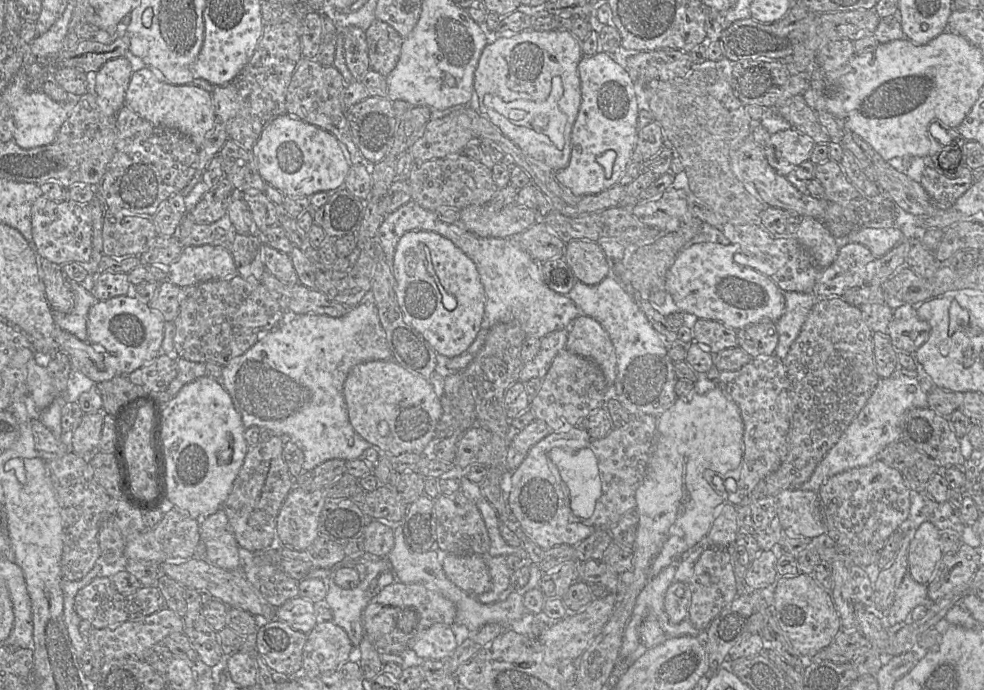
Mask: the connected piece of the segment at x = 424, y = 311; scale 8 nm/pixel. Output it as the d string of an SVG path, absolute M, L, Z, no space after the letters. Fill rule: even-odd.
M433 231L406 232L398 241L392 271L395 293L405 321L420 332L436 353L453 358L464 353L475 340L485 312L486 295L475 263L451 240ZM447 294L456 300L456 307L447 310L442 297Z

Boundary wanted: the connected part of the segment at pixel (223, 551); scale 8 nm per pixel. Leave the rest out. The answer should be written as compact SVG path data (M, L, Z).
M223 508L198 522L200 538L206 547L206 559L225 570L240 570L242 550Z

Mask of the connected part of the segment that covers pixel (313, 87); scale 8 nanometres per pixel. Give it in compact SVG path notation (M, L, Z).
M302 57L287 87L286 110L289 115L333 134L337 138L344 156L354 165L362 163L372 175L374 163L363 157L360 149L354 143L349 129L347 110L343 103L345 86L343 77L335 66L323 66L316 59Z

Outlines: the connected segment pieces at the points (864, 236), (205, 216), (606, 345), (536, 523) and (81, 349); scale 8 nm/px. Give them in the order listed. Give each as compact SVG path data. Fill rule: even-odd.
M863 226L837 239L840 245L850 242L860 243L878 259L885 256L902 239L902 232L897 226L890 228Z
M224 176L198 201L194 209L186 212L185 218L195 224L213 224L227 215L227 208L234 198L235 188Z
M580 313L568 329L566 349L593 361L601 369L607 385L614 385L616 352L608 333L598 321Z
M572 428L569 433L551 433L531 447L521 465L512 472L508 505L527 536L545 551L560 544L575 547L596 529L573 514L567 487L558 468L548 458L552 448L578 451L589 447L590 439L588 432L580 428Z
M57 328L54 330L54 339L59 345L59 350L69 357L72 370L80 371L95 385L115 376L113 369L106 368L104 354L96 351L88 341L82 341L73 334Z

